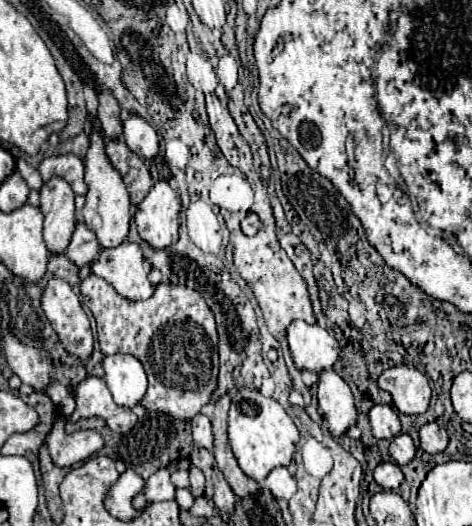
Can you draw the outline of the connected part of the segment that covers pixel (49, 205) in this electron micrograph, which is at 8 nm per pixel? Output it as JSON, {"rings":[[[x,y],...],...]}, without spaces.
{"rings":[[[52,178],[42,186],[40,210],[44,214],[44,242],[50,254],[64,254],[78,224],[74,192],[62,178]]]}

